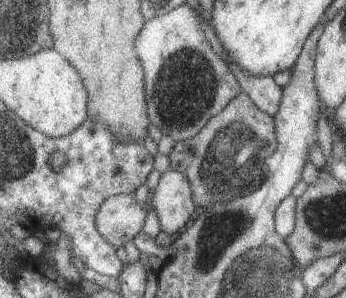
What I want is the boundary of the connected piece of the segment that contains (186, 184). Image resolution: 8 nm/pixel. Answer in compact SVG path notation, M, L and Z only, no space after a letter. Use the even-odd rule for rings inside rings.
M181 170L165 172L151 202L161 221L162 230L173 236L189 225L201 209L196 201L192 179Z

